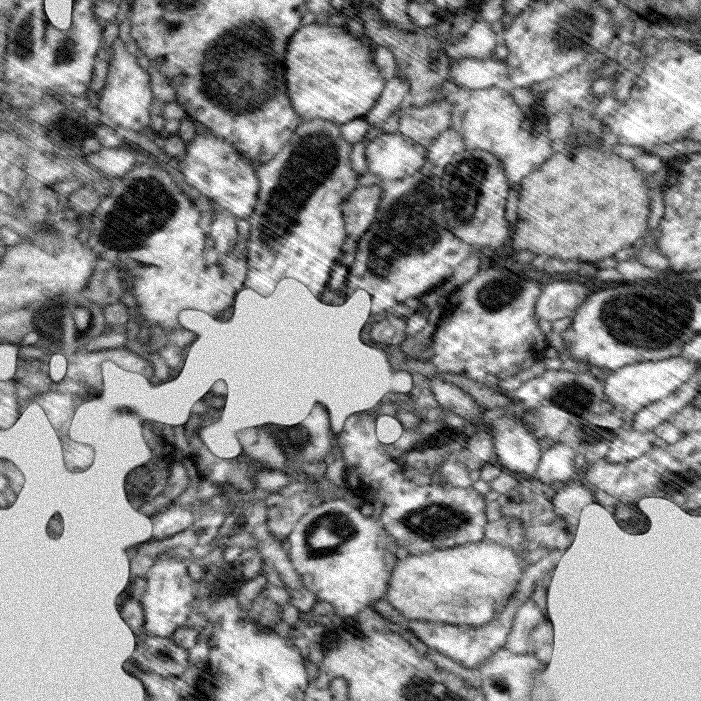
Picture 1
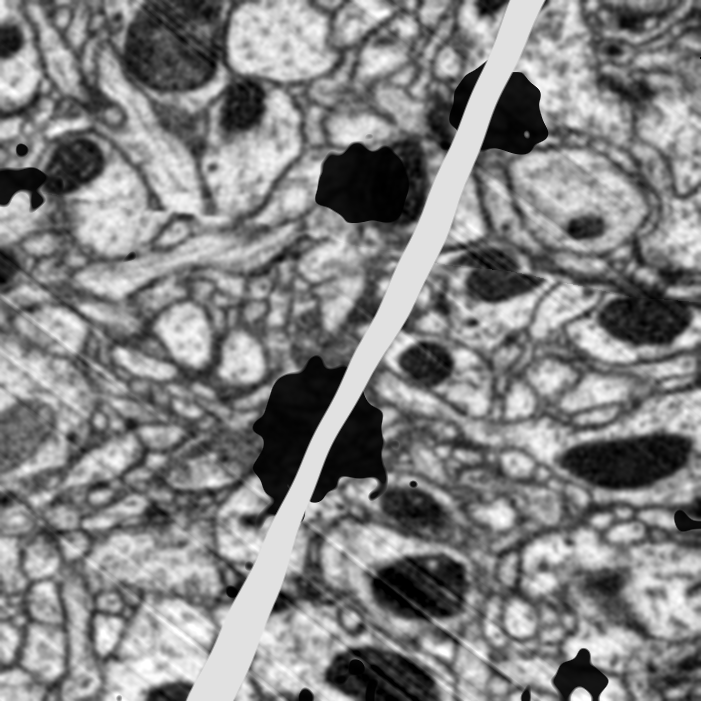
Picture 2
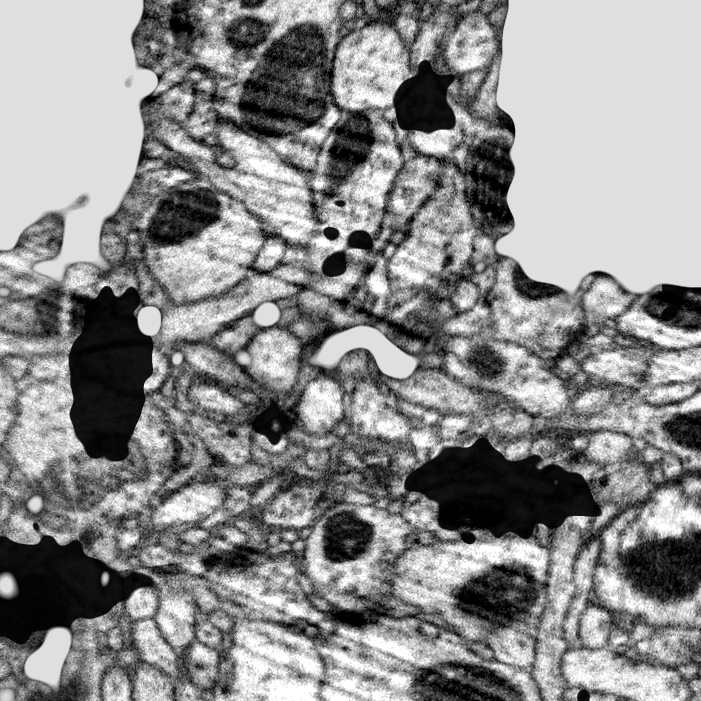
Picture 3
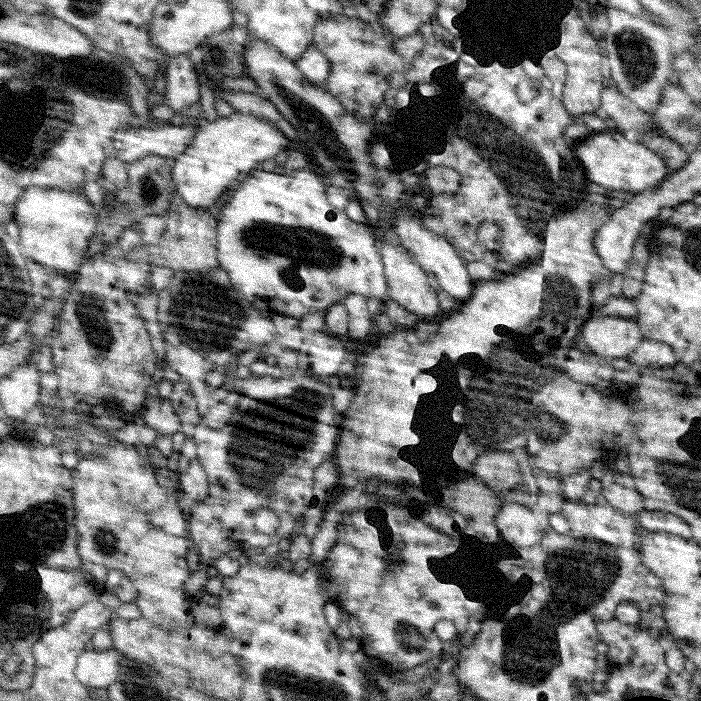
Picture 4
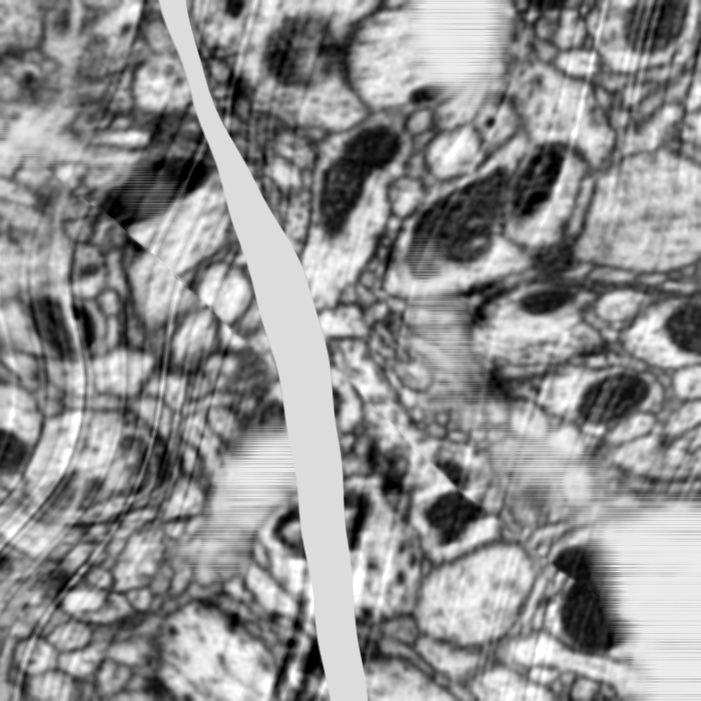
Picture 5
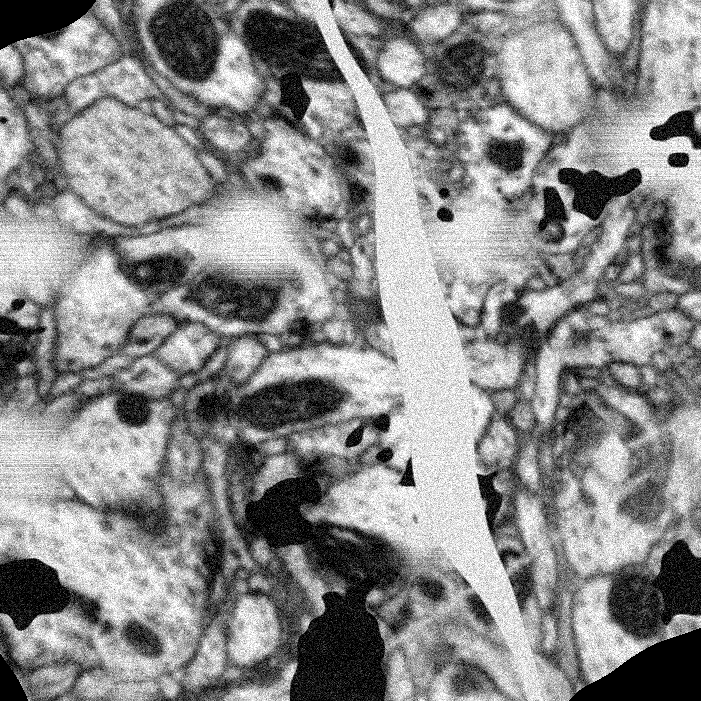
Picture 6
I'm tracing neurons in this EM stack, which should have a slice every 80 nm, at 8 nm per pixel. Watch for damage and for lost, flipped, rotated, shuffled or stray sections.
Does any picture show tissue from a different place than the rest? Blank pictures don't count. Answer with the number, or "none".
4

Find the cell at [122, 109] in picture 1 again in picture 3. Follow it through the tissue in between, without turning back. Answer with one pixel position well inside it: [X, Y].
[176, 103]

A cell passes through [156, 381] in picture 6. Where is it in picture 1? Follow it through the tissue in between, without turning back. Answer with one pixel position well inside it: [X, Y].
[387, 105]

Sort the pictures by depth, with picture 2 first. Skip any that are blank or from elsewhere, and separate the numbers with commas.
2, 3, 1, 5, 6

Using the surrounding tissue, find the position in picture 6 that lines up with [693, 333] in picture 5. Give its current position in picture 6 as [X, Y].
[194, 48]

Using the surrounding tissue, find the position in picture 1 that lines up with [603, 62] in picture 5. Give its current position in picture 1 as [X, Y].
[521, 72]

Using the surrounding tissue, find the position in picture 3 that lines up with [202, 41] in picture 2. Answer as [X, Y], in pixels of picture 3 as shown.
[315, 85]

